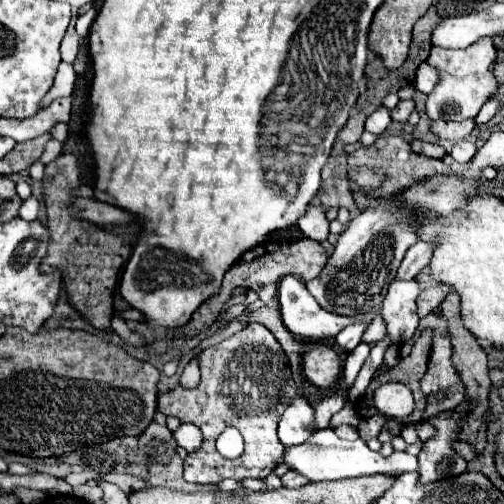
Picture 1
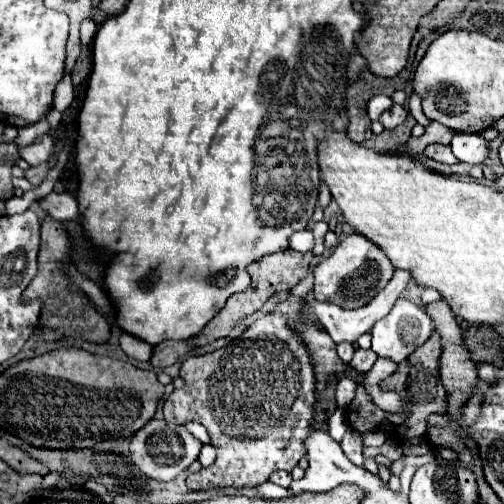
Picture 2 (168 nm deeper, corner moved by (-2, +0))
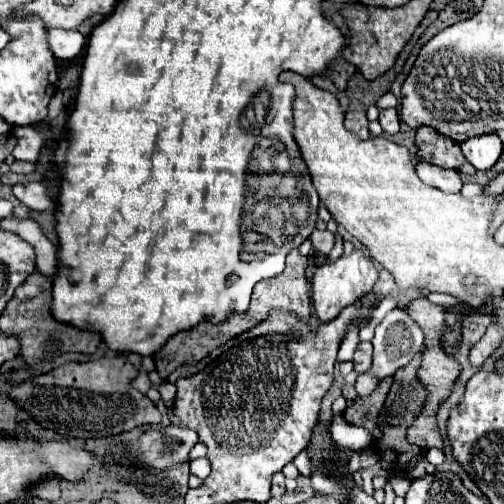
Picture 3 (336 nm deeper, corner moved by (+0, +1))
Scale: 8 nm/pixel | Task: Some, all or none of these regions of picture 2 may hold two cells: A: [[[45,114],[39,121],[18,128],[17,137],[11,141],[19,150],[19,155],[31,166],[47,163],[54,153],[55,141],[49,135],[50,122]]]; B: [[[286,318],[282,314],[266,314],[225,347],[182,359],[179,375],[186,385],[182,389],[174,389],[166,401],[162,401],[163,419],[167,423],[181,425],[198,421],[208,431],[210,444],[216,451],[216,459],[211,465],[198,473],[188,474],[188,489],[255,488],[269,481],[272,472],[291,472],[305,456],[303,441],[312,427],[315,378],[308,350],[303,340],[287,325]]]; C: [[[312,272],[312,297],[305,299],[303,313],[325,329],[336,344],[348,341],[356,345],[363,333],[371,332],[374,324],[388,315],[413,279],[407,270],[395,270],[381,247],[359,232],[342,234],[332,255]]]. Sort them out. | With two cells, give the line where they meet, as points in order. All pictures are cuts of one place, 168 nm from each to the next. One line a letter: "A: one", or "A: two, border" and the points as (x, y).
A: two, border (47, 134), (42, 135), (30, 145), (19, 145), (17, 147)
B: one
C: two, border (395, 270), (383, 288), (358, 308), (344, 308), (329, 301), (318, 300), (312, 297)

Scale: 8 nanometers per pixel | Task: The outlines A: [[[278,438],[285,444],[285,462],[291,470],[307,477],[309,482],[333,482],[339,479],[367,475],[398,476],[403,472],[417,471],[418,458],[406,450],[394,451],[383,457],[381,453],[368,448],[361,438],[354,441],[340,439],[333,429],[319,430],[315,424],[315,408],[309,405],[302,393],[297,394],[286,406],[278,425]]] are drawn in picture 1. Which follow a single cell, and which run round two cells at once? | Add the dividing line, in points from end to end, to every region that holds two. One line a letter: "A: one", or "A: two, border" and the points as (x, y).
A: two, border (318, 429), (304, 442), (286, 447)

